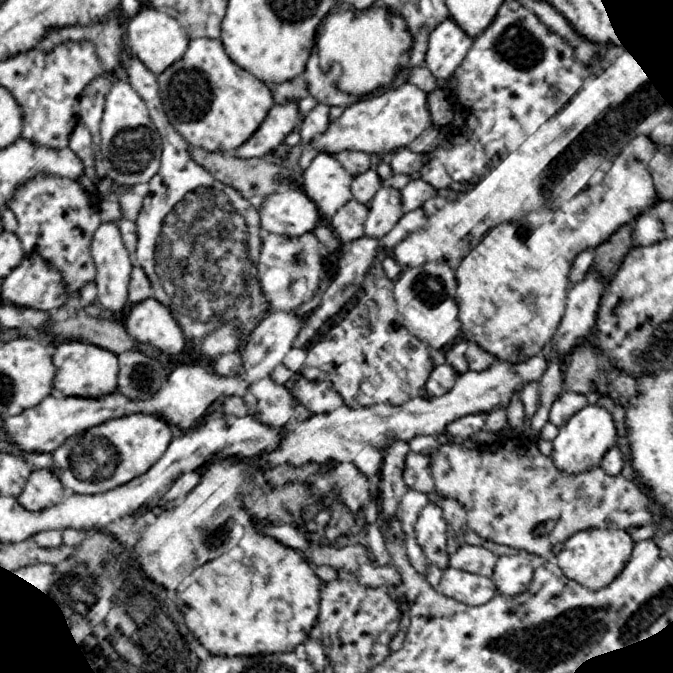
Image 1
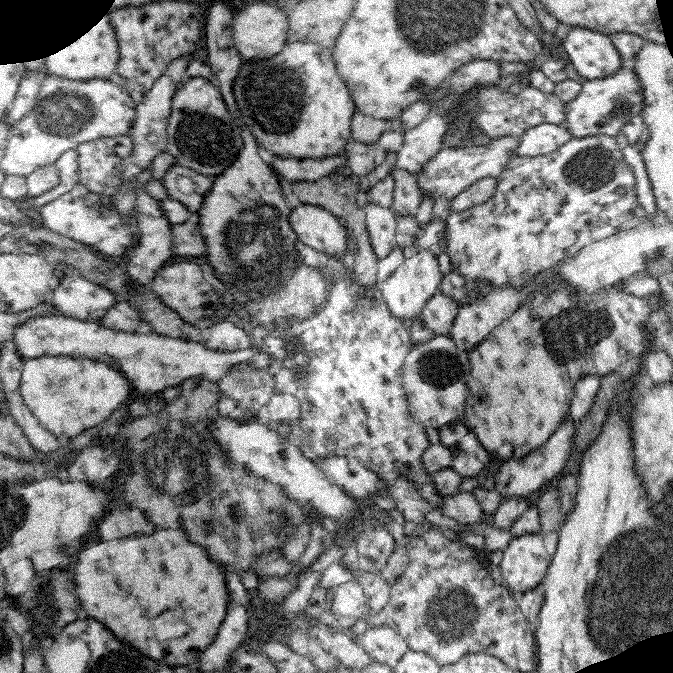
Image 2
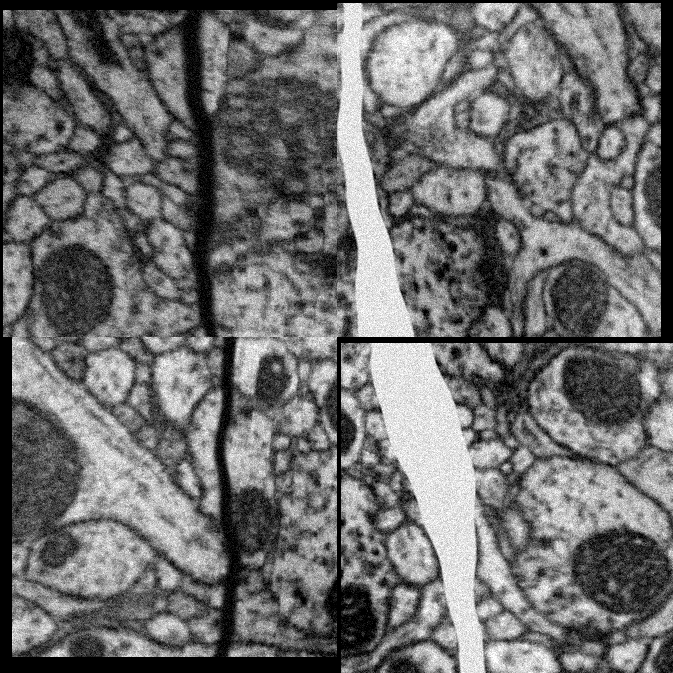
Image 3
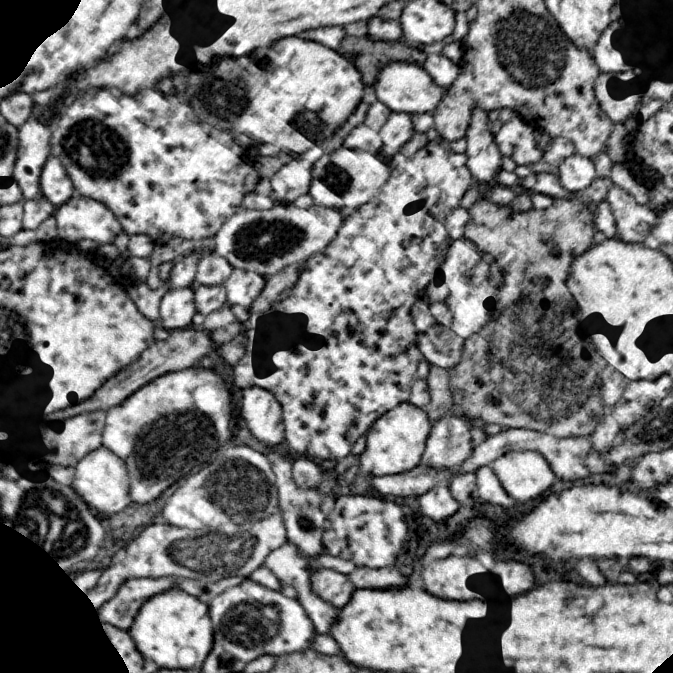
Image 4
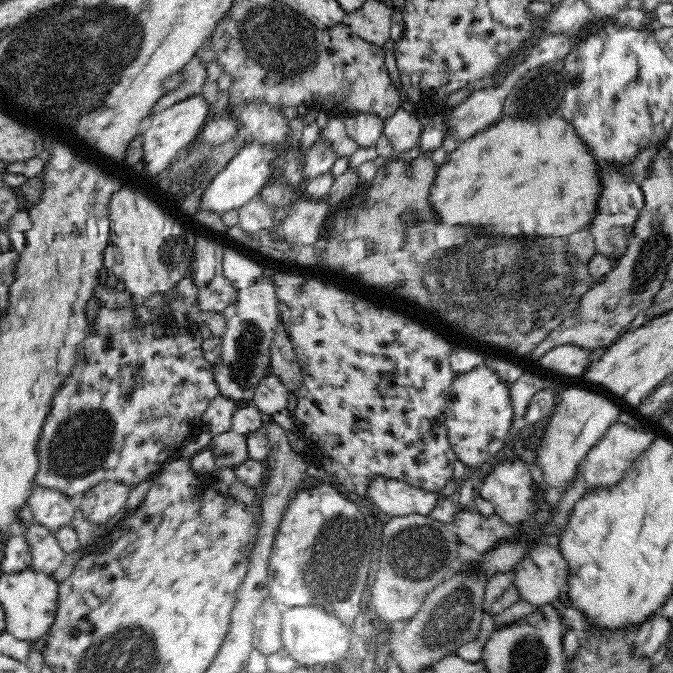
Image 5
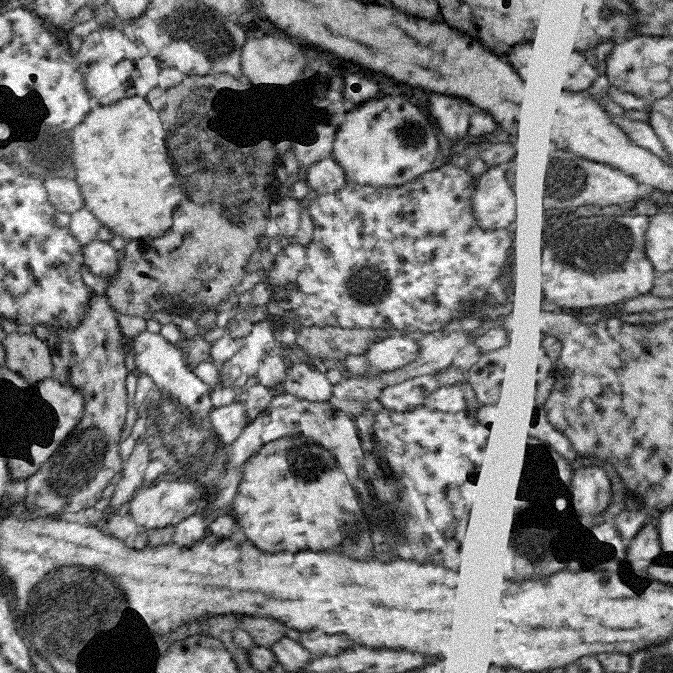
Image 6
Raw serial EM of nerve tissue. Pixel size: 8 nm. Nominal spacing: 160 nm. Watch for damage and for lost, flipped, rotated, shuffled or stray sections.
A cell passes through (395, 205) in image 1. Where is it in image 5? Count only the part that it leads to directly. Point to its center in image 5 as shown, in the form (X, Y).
(245, 348)

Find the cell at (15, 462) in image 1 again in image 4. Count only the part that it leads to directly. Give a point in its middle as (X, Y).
(515, 578)

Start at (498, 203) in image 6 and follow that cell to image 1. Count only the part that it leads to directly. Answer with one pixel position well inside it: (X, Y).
(290, 211)

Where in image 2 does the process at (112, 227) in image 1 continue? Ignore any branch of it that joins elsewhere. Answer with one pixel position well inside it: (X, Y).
(152, 248)

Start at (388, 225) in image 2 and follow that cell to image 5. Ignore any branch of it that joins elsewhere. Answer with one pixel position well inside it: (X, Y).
(272, 396)

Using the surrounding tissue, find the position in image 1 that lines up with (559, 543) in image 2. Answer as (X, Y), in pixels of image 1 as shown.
(608, 393)

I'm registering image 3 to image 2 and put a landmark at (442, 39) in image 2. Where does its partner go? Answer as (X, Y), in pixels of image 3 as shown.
(581, 541)

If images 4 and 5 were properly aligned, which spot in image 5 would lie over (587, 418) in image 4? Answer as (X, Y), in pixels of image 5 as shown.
(584, 289)

